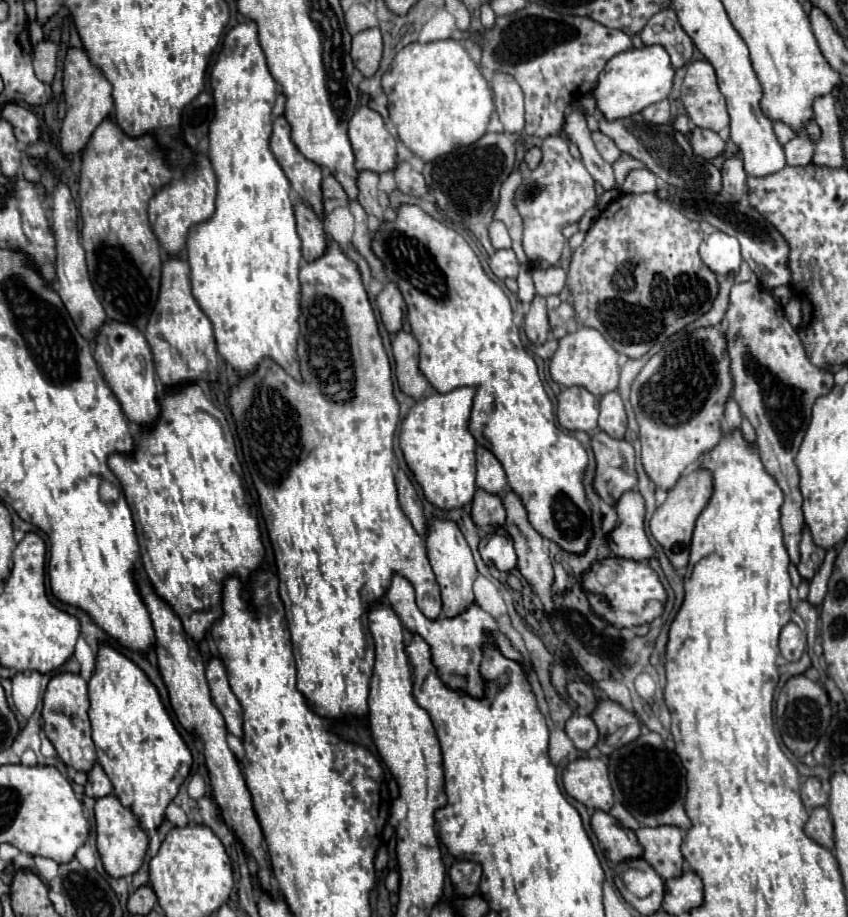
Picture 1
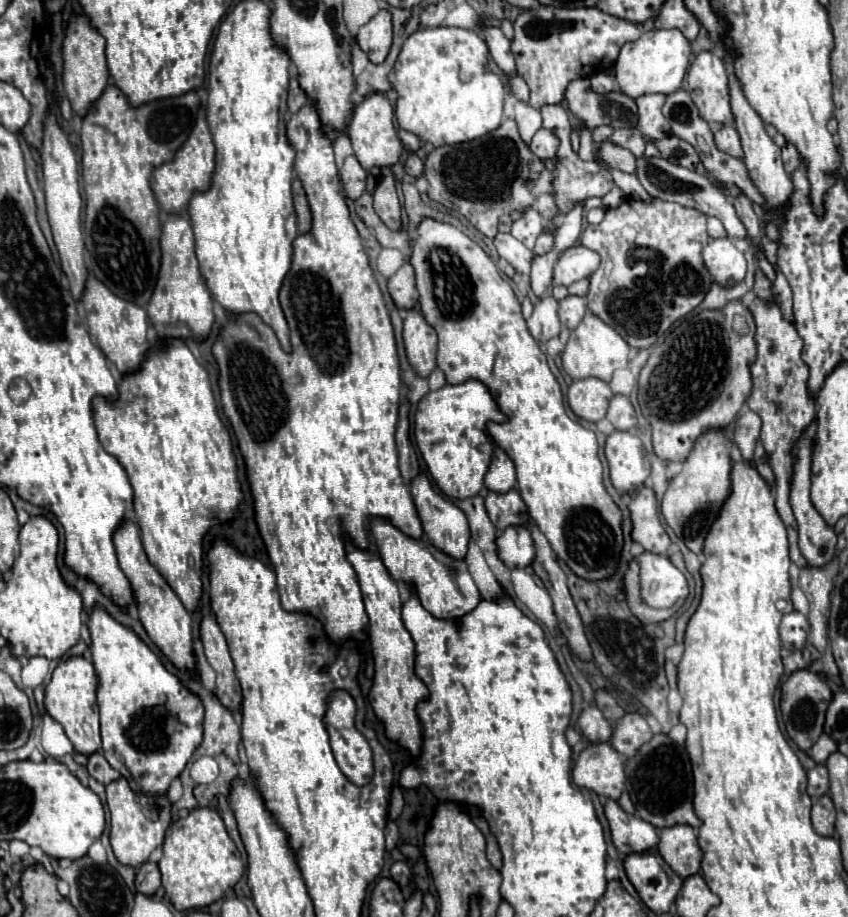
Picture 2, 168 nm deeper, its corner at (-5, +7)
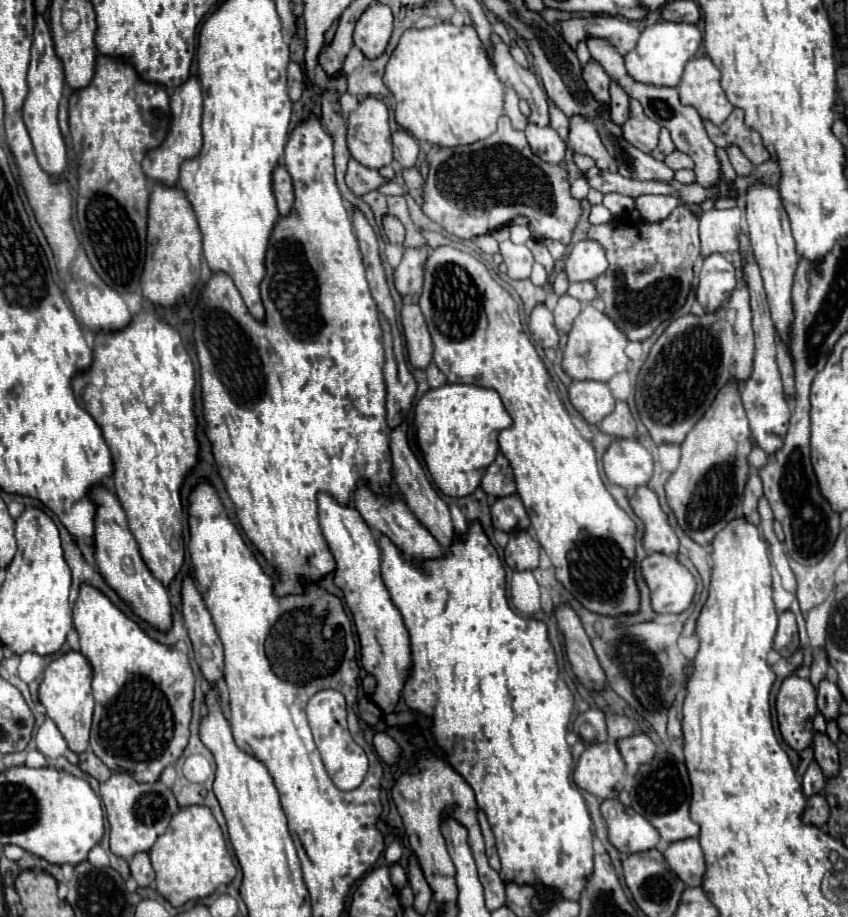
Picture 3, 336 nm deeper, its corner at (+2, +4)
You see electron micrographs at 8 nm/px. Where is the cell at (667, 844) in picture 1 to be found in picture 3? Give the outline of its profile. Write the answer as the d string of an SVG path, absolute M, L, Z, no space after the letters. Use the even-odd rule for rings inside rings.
M695 837L671 843L663 855L665 855L669 867L677 873L677 877L687 887L699 887L703 883L705 859L703 859L699 841Z

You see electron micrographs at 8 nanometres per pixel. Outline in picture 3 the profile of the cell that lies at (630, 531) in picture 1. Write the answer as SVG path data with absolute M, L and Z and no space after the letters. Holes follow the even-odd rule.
M637 487L629 503L637 517L645 523L645 549L665 555L677 555L679 539L675 535L675 529L669 525L667 513L659 505L655 491L651 491L649 487Z

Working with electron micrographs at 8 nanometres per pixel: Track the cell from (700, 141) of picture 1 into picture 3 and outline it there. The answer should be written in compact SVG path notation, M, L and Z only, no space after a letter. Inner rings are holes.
M729 147L727 149L727 153L729 153L729 159L731 159L731 165L733 165L733 169L737 171L737 175L739 177L745 177L745 175L751 175L753 173L753 163L737 149L737 147Z

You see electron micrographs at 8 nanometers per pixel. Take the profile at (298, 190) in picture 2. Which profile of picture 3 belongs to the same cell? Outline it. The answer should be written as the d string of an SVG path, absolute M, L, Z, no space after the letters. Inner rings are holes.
M277 165L273 169L273 193L275 193L275 201L277 201L277 209L281 215L287 215L291 211L293 205L293 185L291 185L291 177L287 173L287 169L283 165Z

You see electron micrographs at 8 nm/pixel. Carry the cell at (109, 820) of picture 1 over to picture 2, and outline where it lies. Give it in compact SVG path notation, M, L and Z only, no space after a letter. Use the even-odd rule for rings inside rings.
M124 778L106 786L106 802L110 810L110 844L120 864L138 866L148 860L156 846L164 842L170 828L170 800L166 796L144 796L130 790Z

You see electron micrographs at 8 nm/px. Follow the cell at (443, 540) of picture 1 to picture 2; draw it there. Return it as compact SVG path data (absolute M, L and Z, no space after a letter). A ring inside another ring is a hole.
M418 476L412 484L410 484L410 492L412 492L412 498L414 498L414 504L416 504L416 510L418 510L418 516L422 520L422 528L424 528L424 534L428 536L430 544L438 550L442 550L444 554L450 554L450 558L458 558L458 560L464 560L466 558L466 552L468 552L468 542L470 542L470 528L468 528L468 520L466 520L466 514L454 506L452 502L444 500L440 494L436 494L428 482L426 476Z

